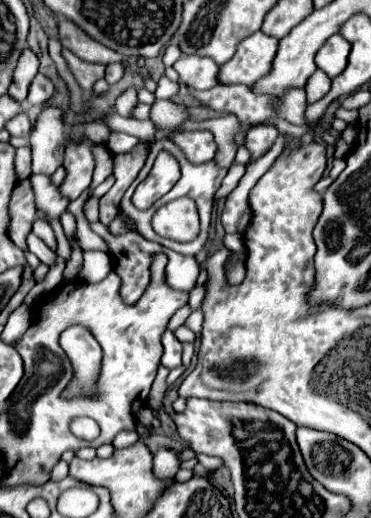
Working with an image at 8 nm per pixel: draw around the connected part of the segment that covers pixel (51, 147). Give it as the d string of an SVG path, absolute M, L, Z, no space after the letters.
M46 107L40 113L30 133L30 145L32 145L32 173L52 175L62 165L66 131L60 109Z

